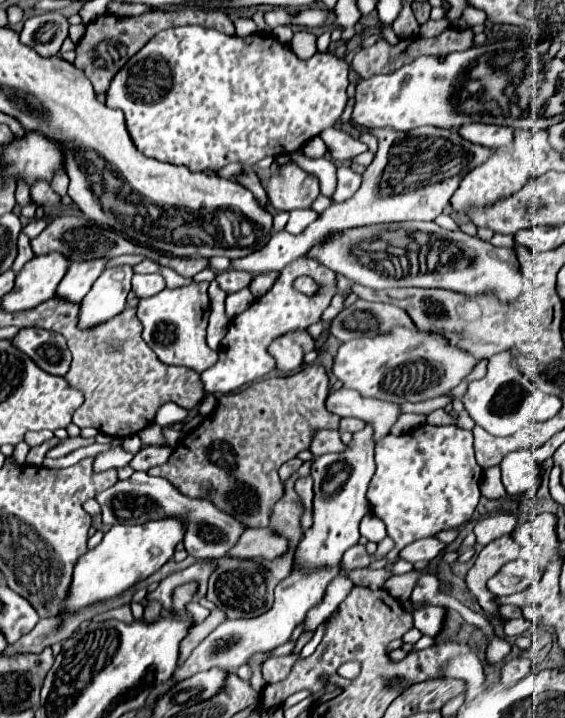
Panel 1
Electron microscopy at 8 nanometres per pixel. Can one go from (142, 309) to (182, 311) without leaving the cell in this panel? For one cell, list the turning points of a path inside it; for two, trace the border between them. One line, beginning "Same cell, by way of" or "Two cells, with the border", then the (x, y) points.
Same cell, by way of (153, 305)

